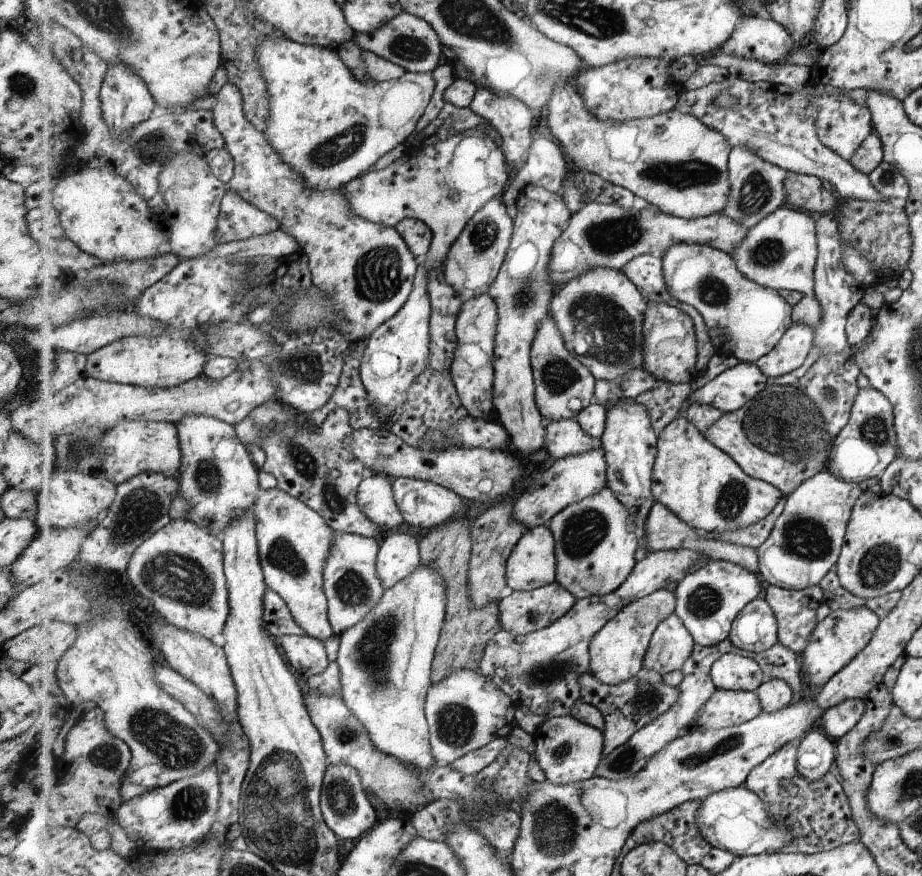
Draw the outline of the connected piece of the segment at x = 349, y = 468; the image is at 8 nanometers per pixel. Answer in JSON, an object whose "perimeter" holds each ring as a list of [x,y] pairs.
{"perimeter":[[[279,400],[263,404],[253,410],[252,418],[262,429],[267,430],[268,436],[264,439],[264,446],[267,463],[261,468],[264,472],[273,474],[278,481],[278,488],[284,490],[293,497],[304,501],[312,510],[320,513],[324,520],[328,522],[333,531],[346,530],[349,533],[363,537],[375,538],[382,532],[381,528],[370,520],[364,510],[358,504],[358,489],[367,478],[366,467],[352,454],[349,444],[352,441],[354,428],[351,424],[350,413],[345,408],[333,410],[329,417],[318,428],[318,431],[305,428],[303,424],[293,423],[288,420],[289,410]]]}

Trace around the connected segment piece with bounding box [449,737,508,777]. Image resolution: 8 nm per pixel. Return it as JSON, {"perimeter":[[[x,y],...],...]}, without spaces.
{"perimeter":[[[501,737],[477,751],[469,752],[449,766],[451,769],[455,769],[456,772],[475,777],[485,768],[488,768],[504,752],[507,746],[504,737]]]}

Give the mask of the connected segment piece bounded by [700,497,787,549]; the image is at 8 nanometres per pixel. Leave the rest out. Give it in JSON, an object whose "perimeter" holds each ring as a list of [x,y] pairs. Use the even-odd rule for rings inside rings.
{"perimeter":[[[782,497],[780,504],[776,507],[776,510],[771,512],[767,519],[763,520],[757,525],[753,524],[752,526],[737,531],[732,531],[731,533],[707,533],[702,529],[700,532],[703,534],[703,536],[722,539],[733,542],[737,545],[744,545],[758,549],[769,539],[771,532],[773,532],[775,529],[777,520],[785,511],[786,501],[787,497]]]}

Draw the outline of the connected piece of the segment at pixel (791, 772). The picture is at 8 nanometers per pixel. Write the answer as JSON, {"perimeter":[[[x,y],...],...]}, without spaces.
{"perimeter":[[[809,731],[806,732],[805,735],[802,735],[798,740],[795,740],[793,743],[787,744],[784,748],[781,748],[778,752],[775,752],[773,756],[771,756],[768,760],[765,760],[764,764],[761,764],[760,767],[755,768],[753,770],[752,775],[748,777],[748,780],[743,785],[744,788],[755,792],[757,796],[764,801],[764,804],[768,806],[768,812],[772,814],[772,820],[776,821],[777,825],[781,827],[788,826],[788,830],[793,832],[792,836],[795,836],[795,840],[791,843],[788,843],[784,848],[778,849],[775,853],[802,853],[805,855],[813,855],[818,854],[824,851],[831,851],[839,846],[846,846],[847,844],[862,841],[862,833],[857,825],[857,822],[854,820],[854,813],[852,807],[850,806],[850,799],[848,798],[848,794],[843,787],[843,784],[839,778],[838,772],[836,770],[830,771],[822,780],[819,781],[809,781],[807,778],[804,778],[797,769],[797,758],[798,758],[798,750],[800,748],[801,742],[805,736],[809,734]]]}

